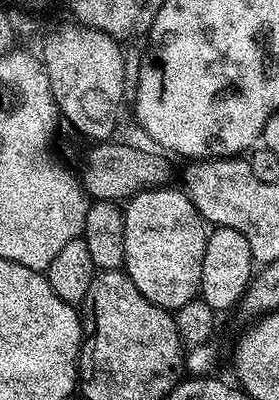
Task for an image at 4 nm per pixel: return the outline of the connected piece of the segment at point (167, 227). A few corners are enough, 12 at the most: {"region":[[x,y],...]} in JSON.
{"region":[[184,190],[124,204],[124,272],[175,313],[198,298],[207,224]]}

